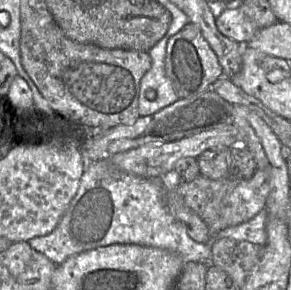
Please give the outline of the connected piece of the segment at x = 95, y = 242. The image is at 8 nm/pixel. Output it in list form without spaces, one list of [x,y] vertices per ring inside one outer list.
[[[109,158],[95,160],[85,167],[78,191],[56,228],[48,235],[32,238],[27,243],[56,265],[73,255],[113,244],[136,244],[160,248],[178,254],[185,262],[210,264],[212,258],[210,244],[198,243],[190,238],[184,226],[168,211],[164,178],[147,179],[128,174],[111,163]]]

